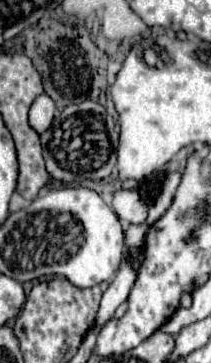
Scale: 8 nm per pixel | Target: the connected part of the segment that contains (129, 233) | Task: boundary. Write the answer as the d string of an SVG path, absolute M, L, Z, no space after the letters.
M143 223L143 225L131 225L127 231L125 231L125 245L143 245L145 241L145 233L147 233L149 225Z

